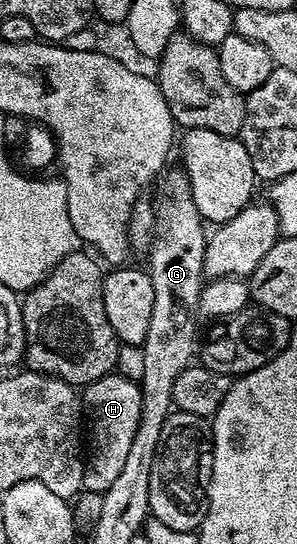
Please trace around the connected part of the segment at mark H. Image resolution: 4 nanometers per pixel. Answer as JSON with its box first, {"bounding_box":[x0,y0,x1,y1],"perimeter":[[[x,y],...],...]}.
{"bounding_box":[82,374,141,494],"perimeter":[[[110,374],[95,382],[84,385],[83,412],[87,424],[93,427],[93,449],[88,449],[85,460],[85,477],[82,489],[89,494],[102,494],[111,482],[122,473],[131,442],[135,439],[137,423],[140,420],[141,385],[136,380],[120,374]]]}

